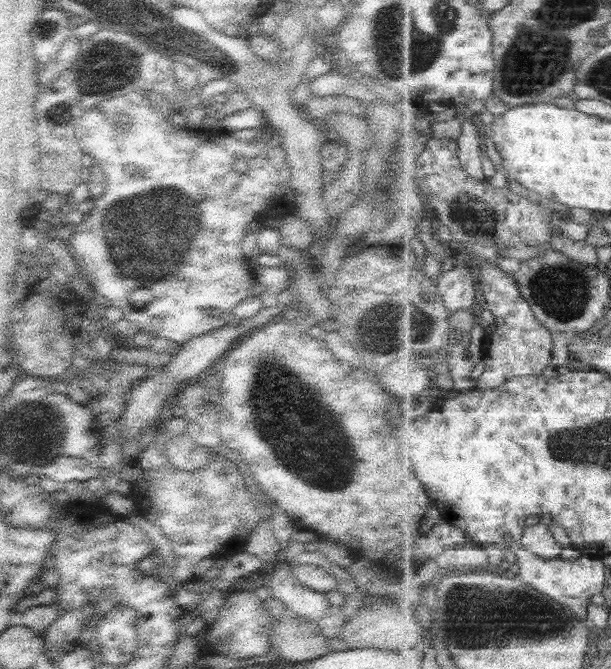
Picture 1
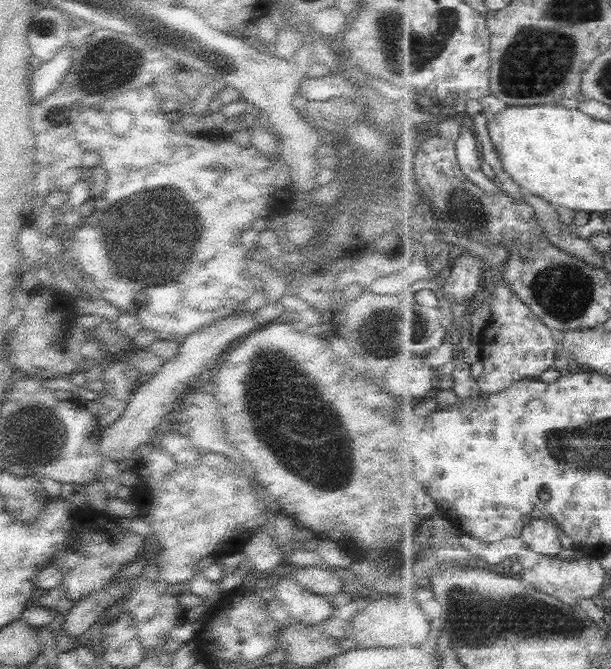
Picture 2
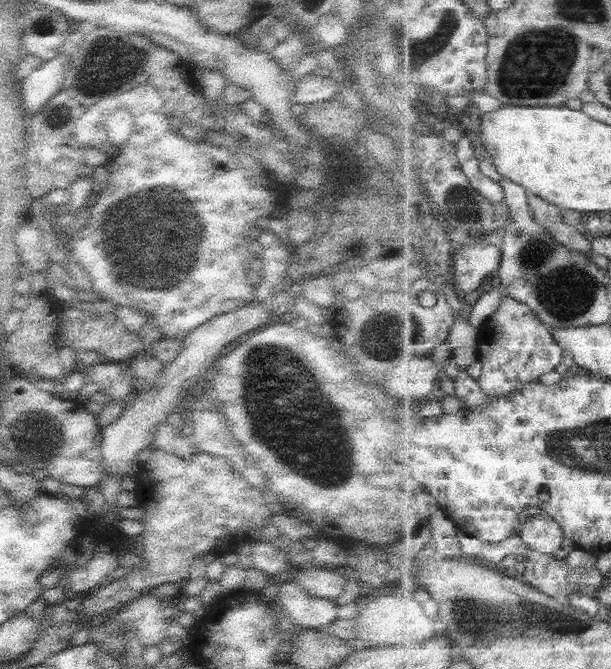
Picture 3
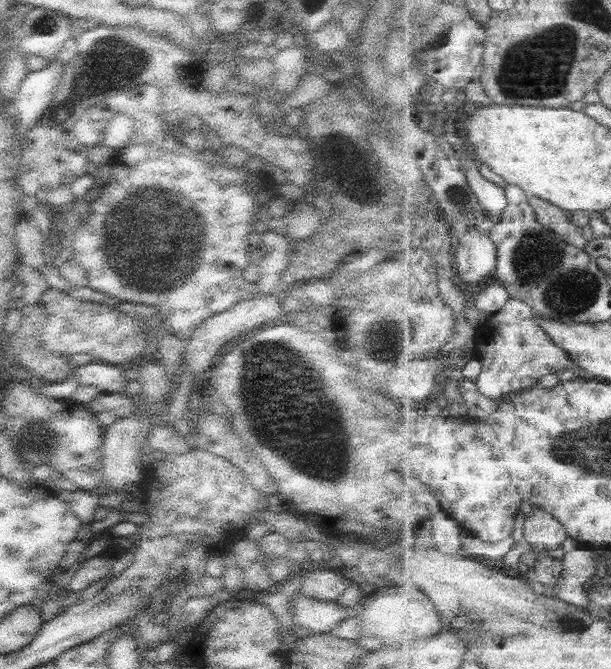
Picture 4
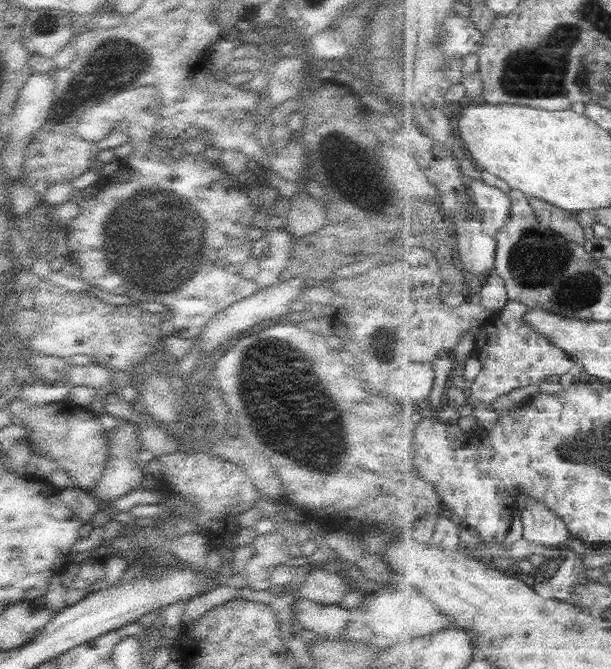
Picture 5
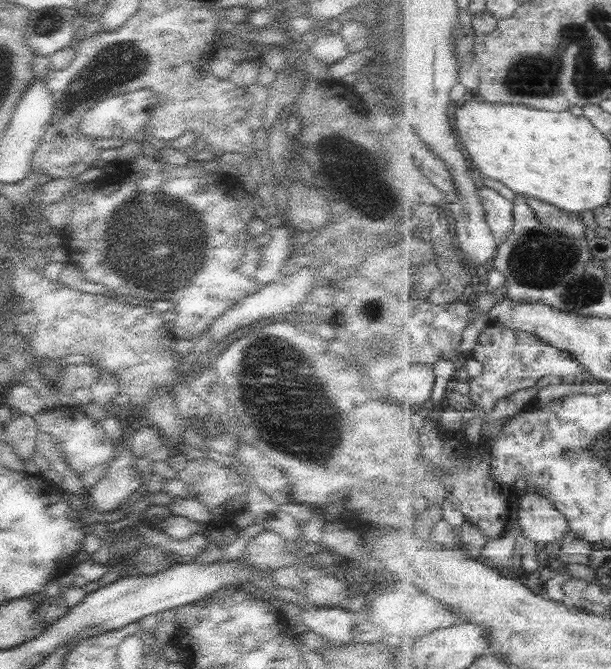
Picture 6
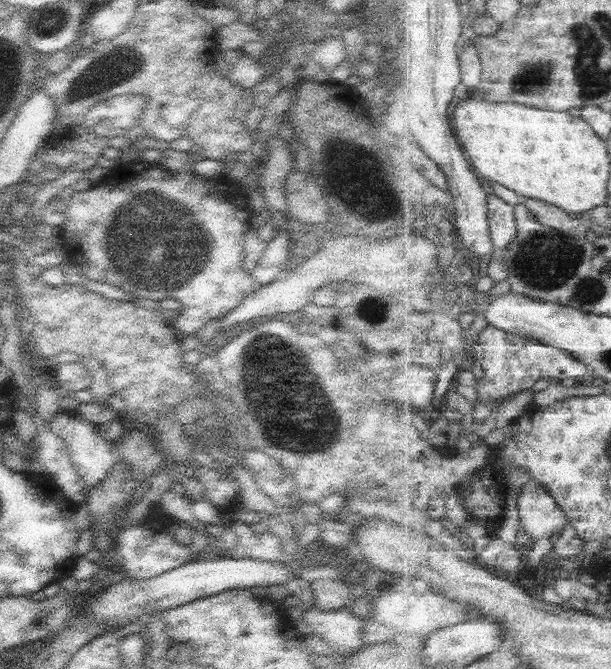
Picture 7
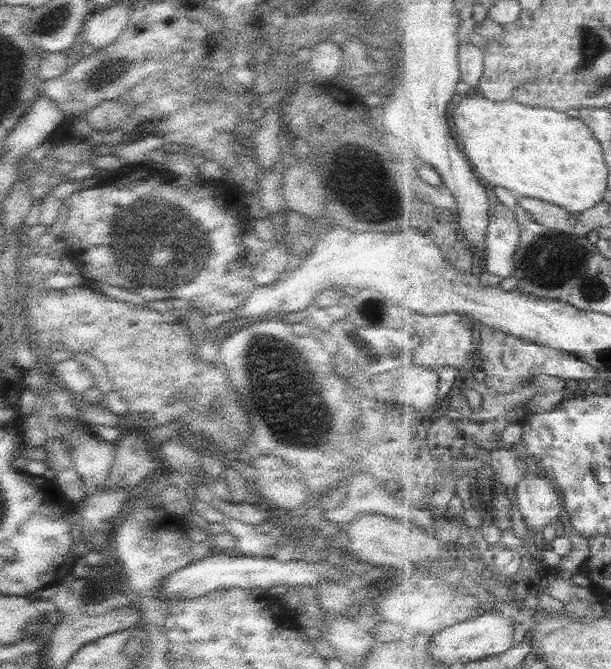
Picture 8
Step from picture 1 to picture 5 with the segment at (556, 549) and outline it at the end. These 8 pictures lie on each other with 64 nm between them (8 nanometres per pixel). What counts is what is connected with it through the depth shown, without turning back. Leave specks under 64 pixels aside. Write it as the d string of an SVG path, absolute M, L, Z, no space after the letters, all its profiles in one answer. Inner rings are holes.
M528 499L526 509L520 513L525 526L525 538L532 542L558 548L573 538L568 524L543 500Z

